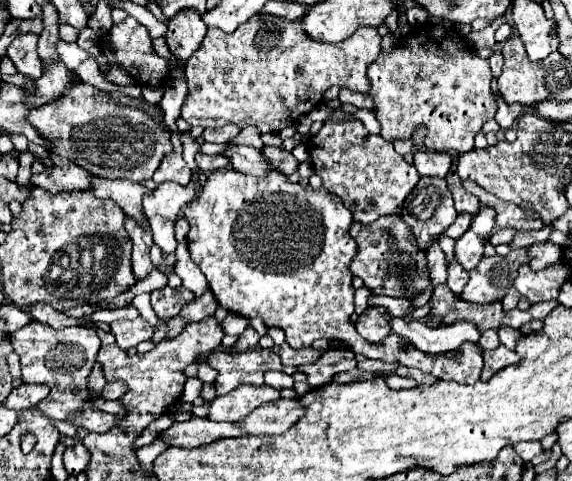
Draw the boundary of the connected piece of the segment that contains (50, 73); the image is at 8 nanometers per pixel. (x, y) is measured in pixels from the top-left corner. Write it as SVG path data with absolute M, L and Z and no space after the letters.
M42 63L42 65L44 65L44 75L40 79L36 79L36 89L34 91L26 89L26 93L28 93L26 101L32 107L52 103L74 81L74 73L70 69L66 69L64 63L52 63L52 65Z

